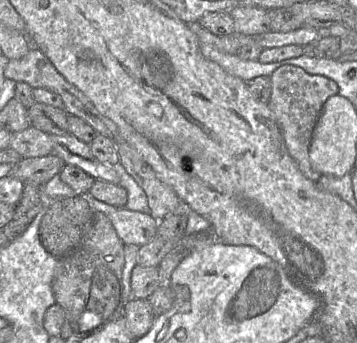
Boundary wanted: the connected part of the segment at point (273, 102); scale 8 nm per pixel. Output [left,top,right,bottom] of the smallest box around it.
[267,65,338,183]

